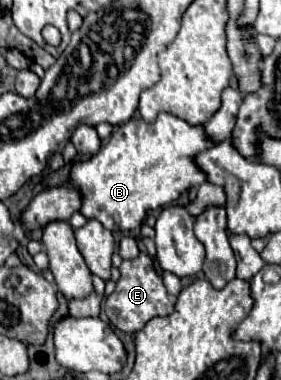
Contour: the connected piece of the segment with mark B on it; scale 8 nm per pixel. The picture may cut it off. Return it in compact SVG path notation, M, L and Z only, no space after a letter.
M161 112L155 124L147 124L141 118L129 120L113 130L109 142L101 146L101 150L95 156L73 164L69 172L69 186L81 194L79 212L85 218L97 218L109 230L135 230L143 224L147 212L159 210L175 202L185 190L205 182L205 174L197 168L195 156L211 146L213 142L205 138L203 126L189 126L181 118L167 112Z

